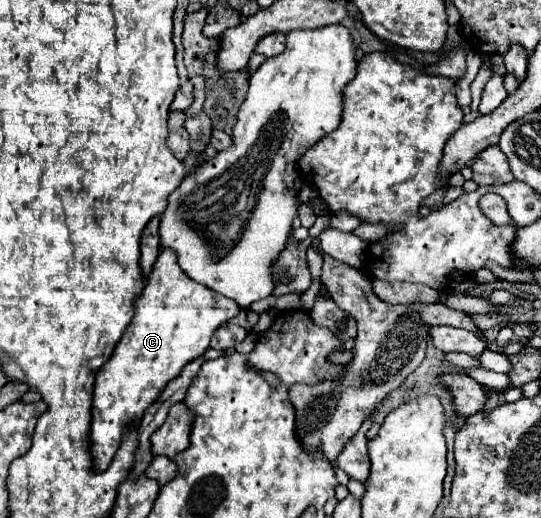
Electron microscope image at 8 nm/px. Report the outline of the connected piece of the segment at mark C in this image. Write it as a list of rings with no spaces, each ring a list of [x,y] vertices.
[[[168,248],[160,250],[142,294],[134,298],[132,322],[112,358],[96,374],[90,440],[96,470],[104,470],[112,462],[124,426],[130,420],[142,418],[162,388],[176,378],[190,360],[204,354],[216,328],[230,322],[238,312],[240,306],[234,300],[188,278],[176,260],[176,252]]]

